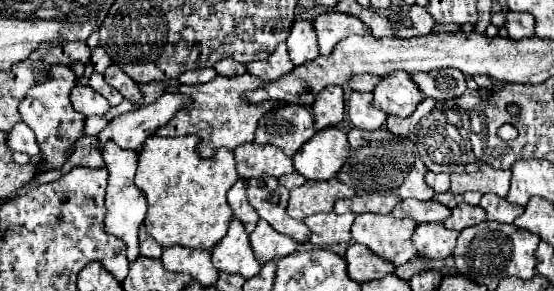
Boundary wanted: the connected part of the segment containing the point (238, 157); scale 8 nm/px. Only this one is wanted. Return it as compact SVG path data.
M249 142L237 146L233 154L241 178L281 178L283 174L293 172L293 160L275 146L261 146Z

